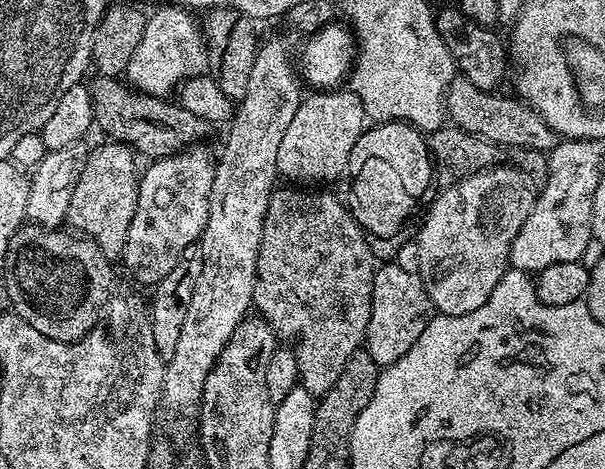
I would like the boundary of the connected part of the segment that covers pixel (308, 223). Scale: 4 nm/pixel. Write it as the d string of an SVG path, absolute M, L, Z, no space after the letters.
M290 188L294 190L275 189L274 195L270 197L268 212L264 216L264 228L260 240L260 252L256 260L256 276L254 277L254 305L261 318L274 330L275 339L293 350L298 365L298 381L308 393L321 396L336 384L340 372L344 372L344 364L348 364L348 356L352 352L363 349L368 332L368 320L372 316L372 284L374 283L374 250L370 247L371 239L358 222L350 215L349 209L341 197L329 194L326 188Z

